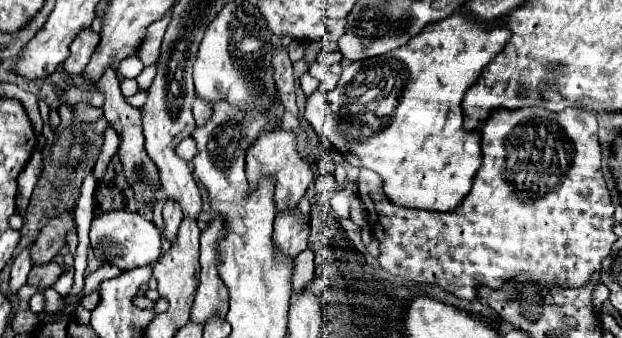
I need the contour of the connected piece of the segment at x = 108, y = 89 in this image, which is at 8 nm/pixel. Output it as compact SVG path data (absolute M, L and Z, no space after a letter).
M109 66L101 78L97 80L95 88L103 94L105 102L103 102L103 116L107 118L107 122L117 130L117 134L121 134L121 144L119 144L119 156L121 162L125 166L125 176L129 178L129 184L133 186L133 190L137 190L137 196L147 204L151 200L151 196L155 196L157 192L157 168L153 166L151 158L147 156L145 148L143 148L143 130L141 130L141 108L135 108L131 104L127 104L125 96L121 94L119 82L117 82L117 70L113 66Z

